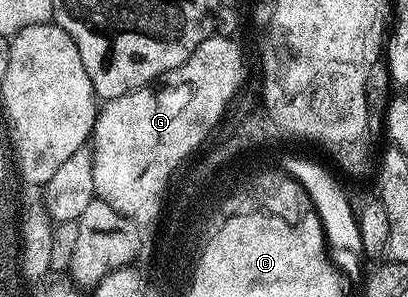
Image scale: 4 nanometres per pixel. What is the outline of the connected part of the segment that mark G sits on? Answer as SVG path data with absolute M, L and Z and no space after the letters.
M212 34L208 40L201 42L201 46L197 46L197 50L193 50L193 54L189 54L189 58L181 66L177 66L172 72L166 72L159 77L158 81L146 88L138 88L129 94L121 94L121 98L113 98L106 101L98 109L95 118L95 127L93 135L89 141L91 149L91 165L93 166L93 186L98 199L112 207L117 214L124 216L127 220L132 220L136 226L144 226L143 224L151 224L155 219L159 220L161 213L158 211L160 188L164 188L165 184L173 179L177 172L180 171L181 165L190 157L190 152L194 148L202 149L204 147L203 139L207 135L214 133L220 127L219 119L223 116L223 111L231 104L231 99L239 92L239 87L243 84L243 52L239 49L238 39L230 36L217 36Z

